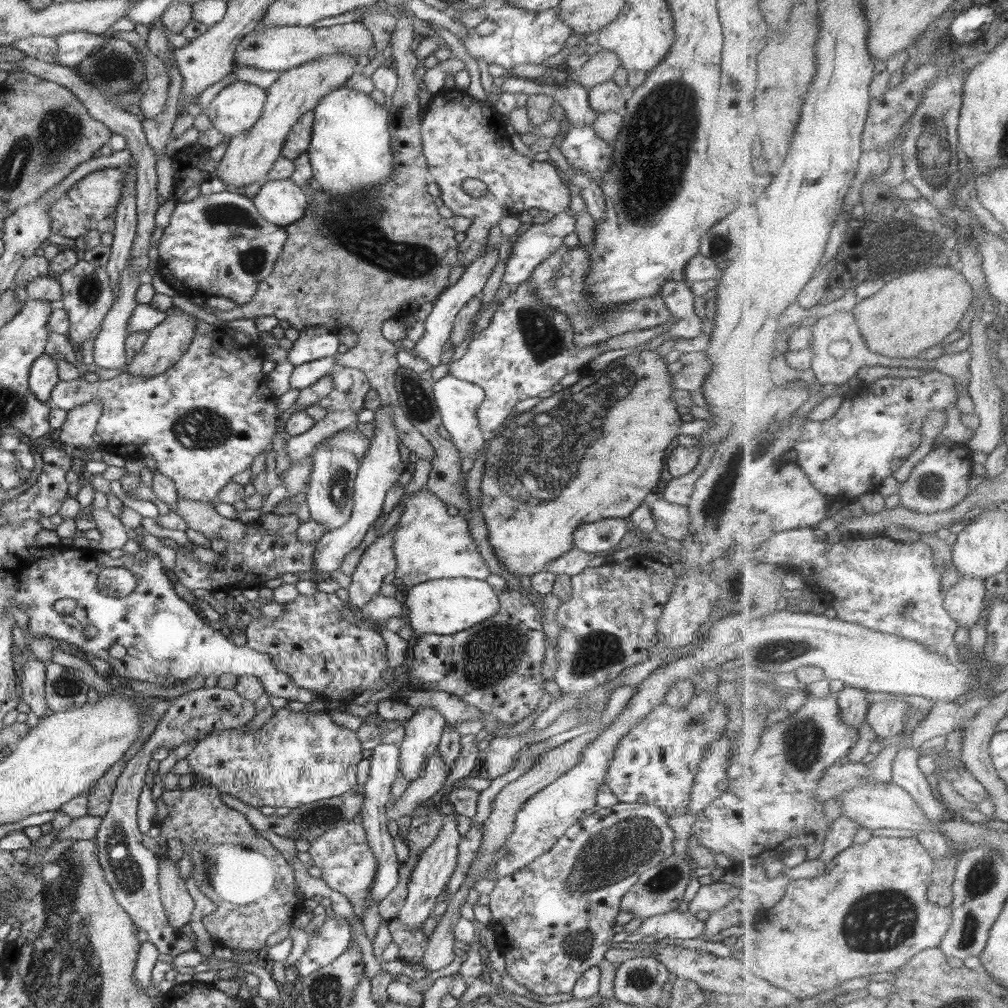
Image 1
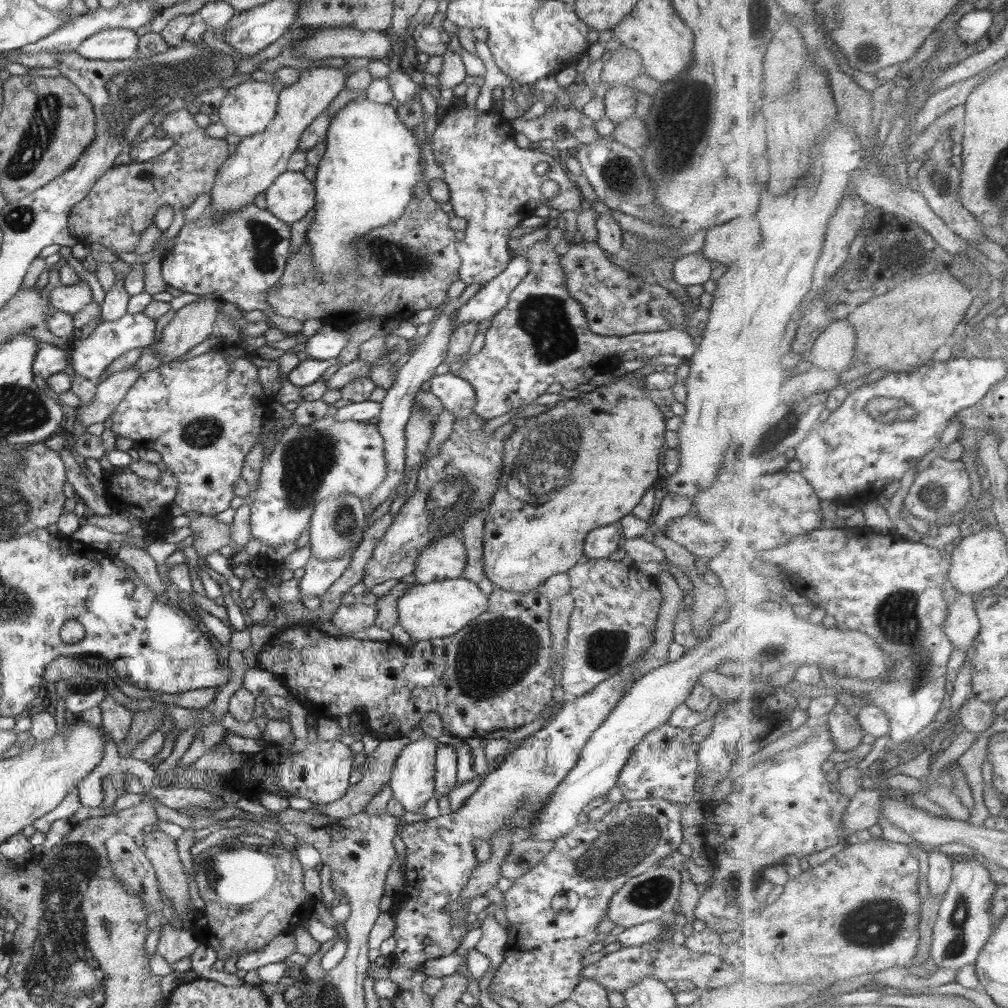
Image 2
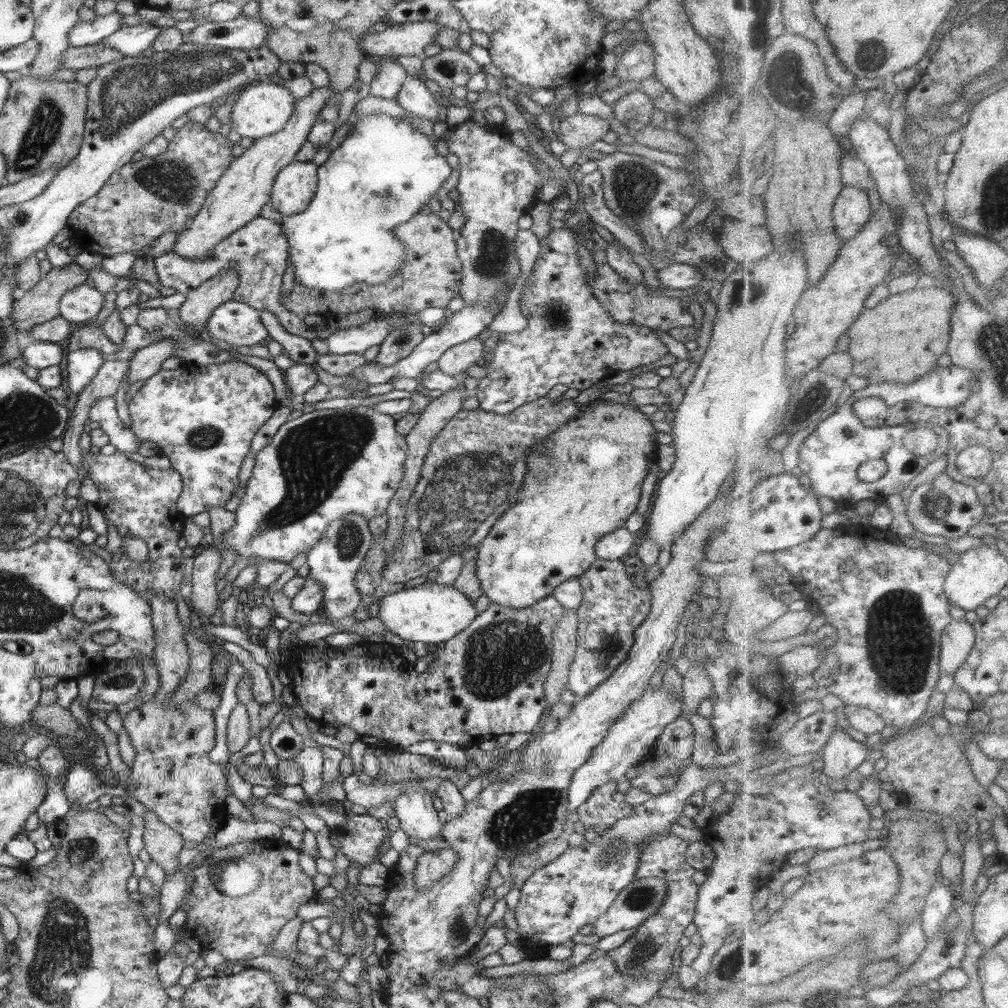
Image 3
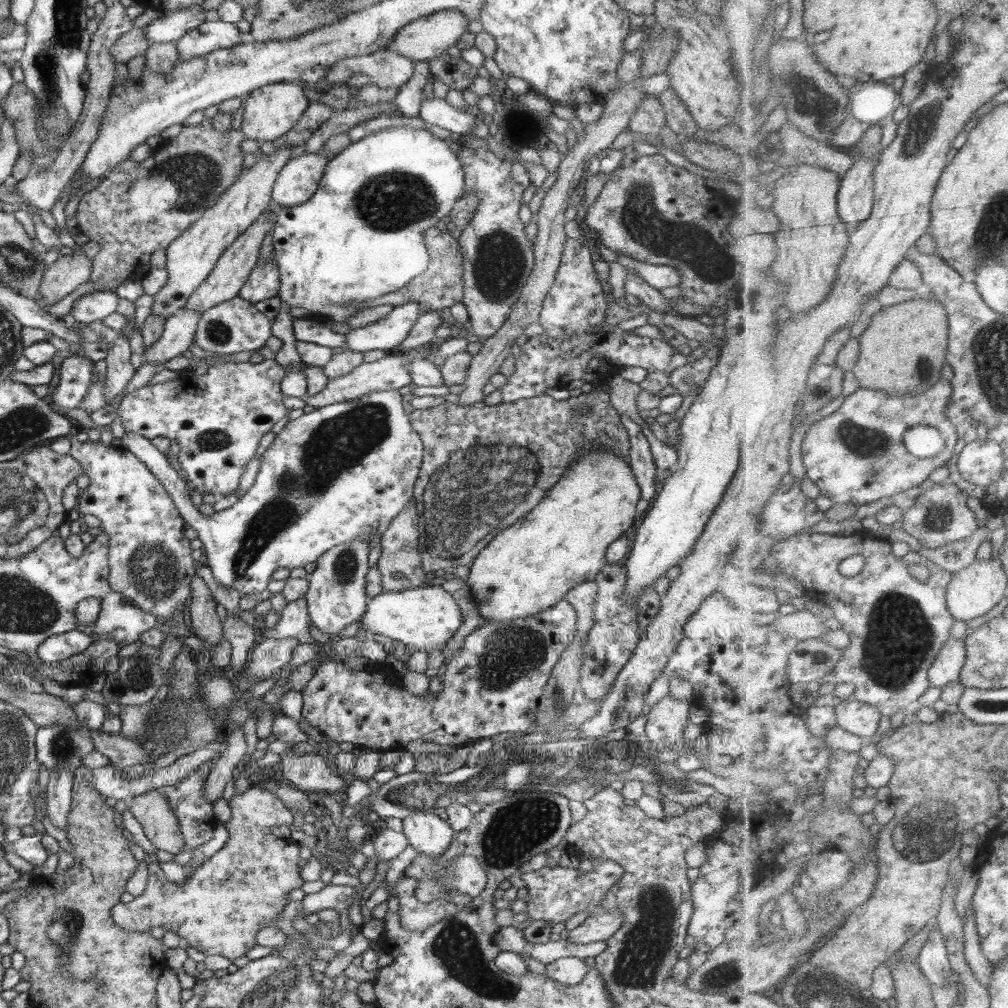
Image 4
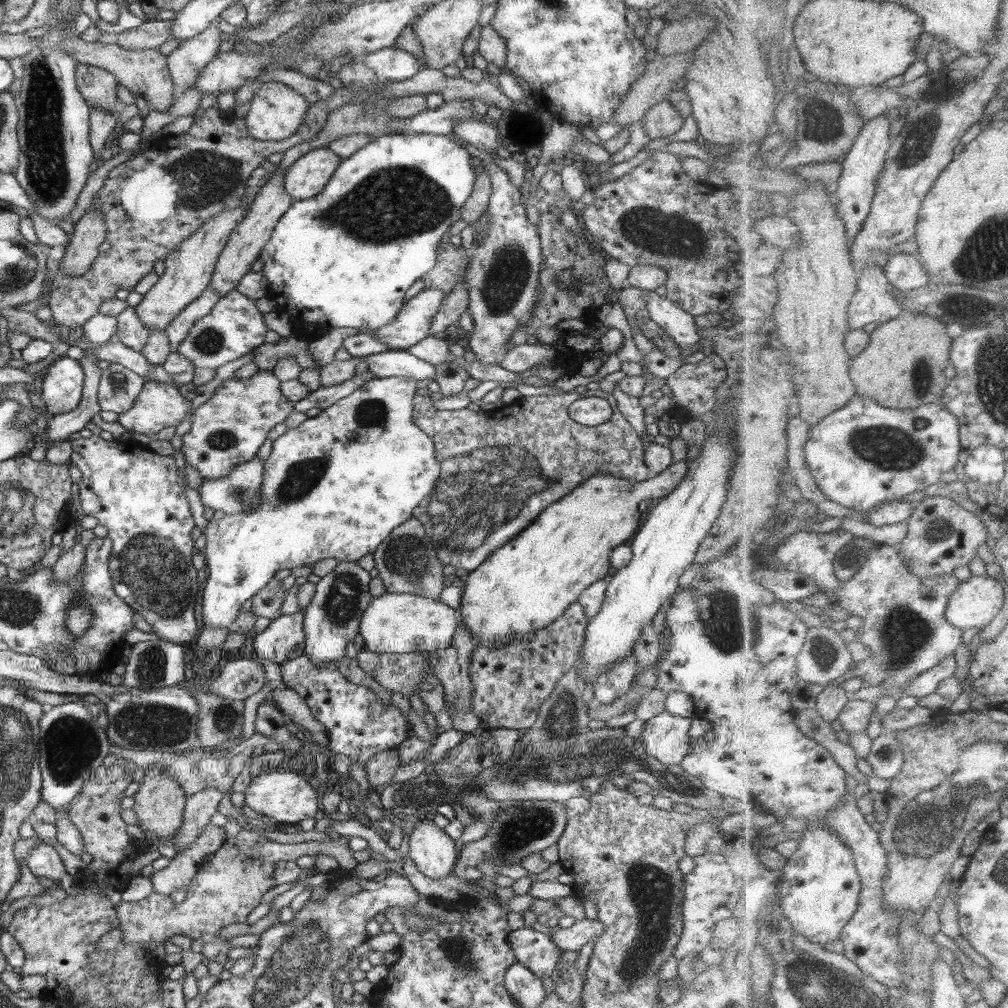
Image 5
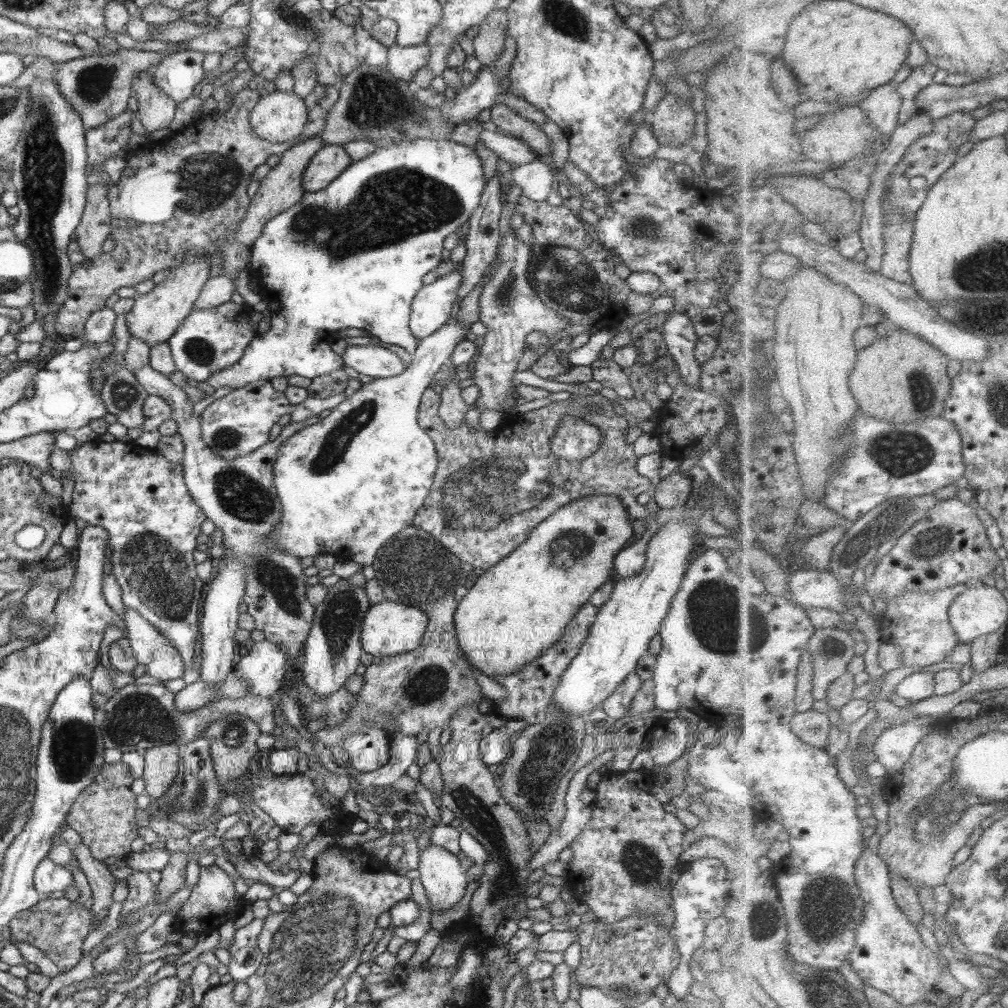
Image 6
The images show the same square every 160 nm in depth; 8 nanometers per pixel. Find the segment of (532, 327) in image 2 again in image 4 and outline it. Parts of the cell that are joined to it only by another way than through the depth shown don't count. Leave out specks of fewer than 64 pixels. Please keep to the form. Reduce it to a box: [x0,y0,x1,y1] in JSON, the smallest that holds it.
[498,238,688,403]

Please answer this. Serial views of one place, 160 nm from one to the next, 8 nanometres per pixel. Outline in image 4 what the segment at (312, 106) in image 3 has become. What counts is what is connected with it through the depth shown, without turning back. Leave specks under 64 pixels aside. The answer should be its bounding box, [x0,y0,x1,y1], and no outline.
[151,144,292,317]

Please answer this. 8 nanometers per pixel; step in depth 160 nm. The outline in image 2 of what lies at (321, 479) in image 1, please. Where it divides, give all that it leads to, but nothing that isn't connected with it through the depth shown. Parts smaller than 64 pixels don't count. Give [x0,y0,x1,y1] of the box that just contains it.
[309,492,366,561]

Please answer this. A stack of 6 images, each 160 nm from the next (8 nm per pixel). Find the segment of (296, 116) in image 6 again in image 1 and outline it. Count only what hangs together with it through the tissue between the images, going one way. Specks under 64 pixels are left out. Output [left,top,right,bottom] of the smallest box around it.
[204,82,266,136]

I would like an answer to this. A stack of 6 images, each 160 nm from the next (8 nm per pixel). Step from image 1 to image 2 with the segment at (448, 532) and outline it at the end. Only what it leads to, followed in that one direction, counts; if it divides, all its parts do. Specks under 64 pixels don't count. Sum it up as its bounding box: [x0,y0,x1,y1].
[416,534,466,584]

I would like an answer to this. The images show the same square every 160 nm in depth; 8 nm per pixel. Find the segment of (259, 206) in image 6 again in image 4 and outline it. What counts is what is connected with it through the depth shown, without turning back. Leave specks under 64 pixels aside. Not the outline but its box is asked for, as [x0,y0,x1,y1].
[184,206,273,314]

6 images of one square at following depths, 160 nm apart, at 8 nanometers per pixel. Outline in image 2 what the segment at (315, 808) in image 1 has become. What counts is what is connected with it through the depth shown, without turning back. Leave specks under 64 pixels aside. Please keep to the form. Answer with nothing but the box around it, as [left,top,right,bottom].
[314,735,411,825]

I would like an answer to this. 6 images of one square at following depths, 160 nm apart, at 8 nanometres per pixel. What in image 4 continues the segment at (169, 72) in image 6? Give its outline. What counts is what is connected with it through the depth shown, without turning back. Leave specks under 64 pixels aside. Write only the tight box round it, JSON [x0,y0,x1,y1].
[177,22,242,61]

